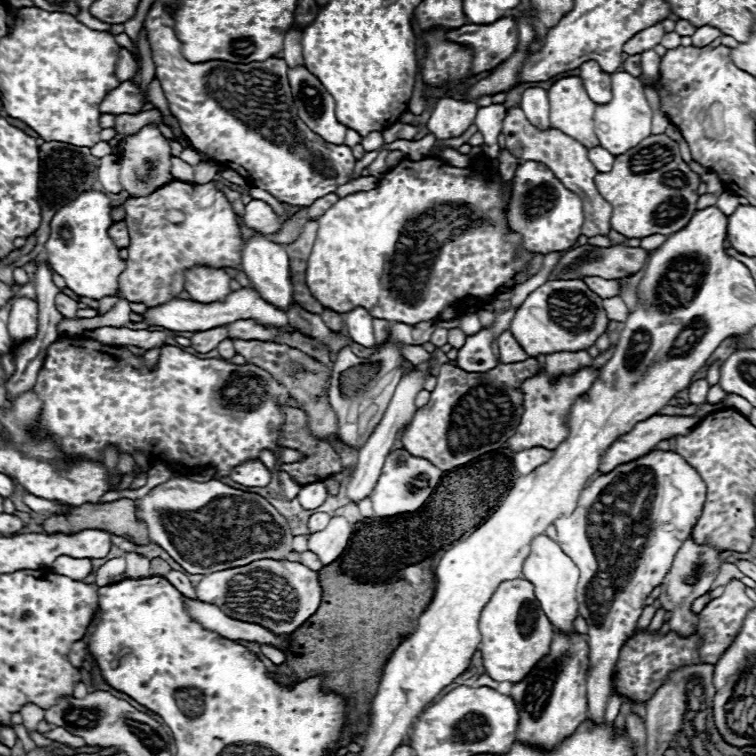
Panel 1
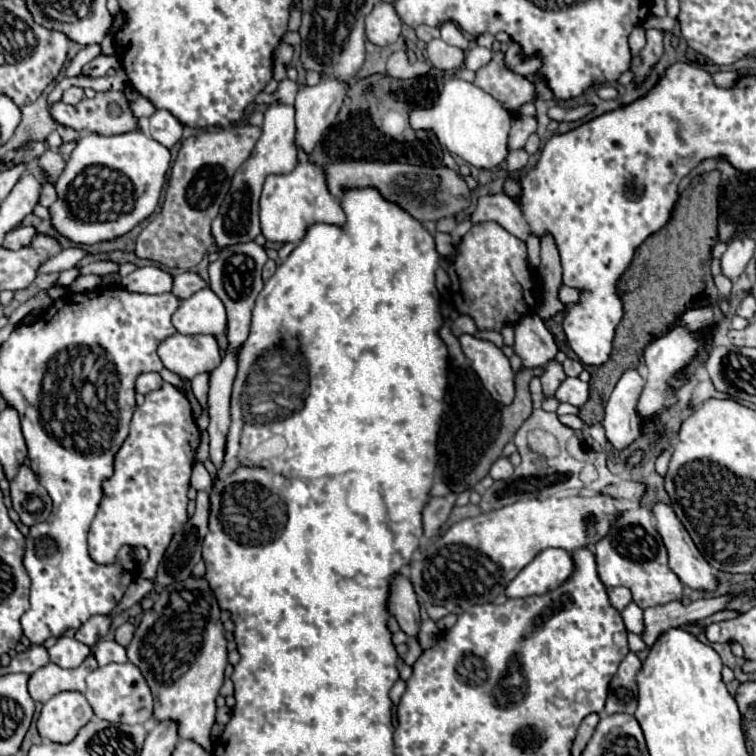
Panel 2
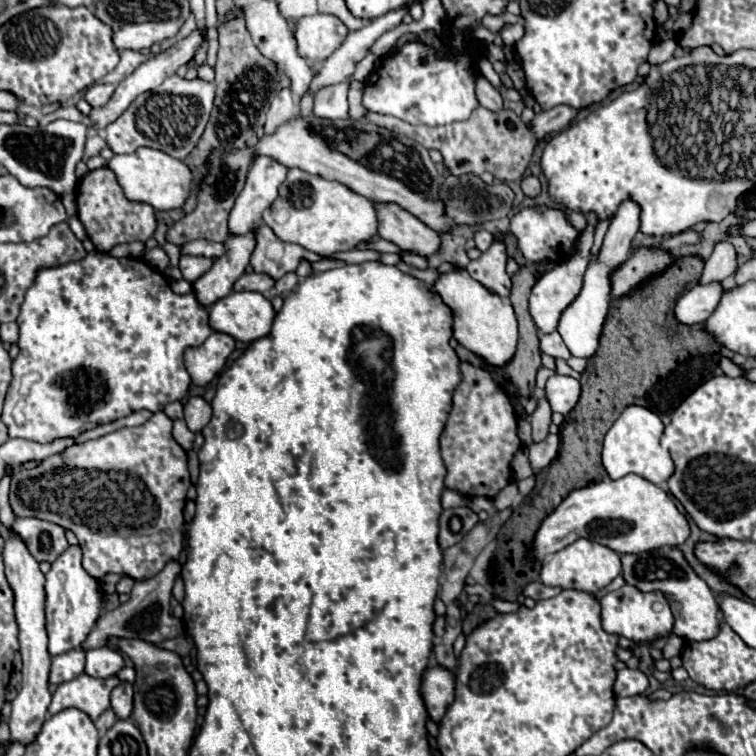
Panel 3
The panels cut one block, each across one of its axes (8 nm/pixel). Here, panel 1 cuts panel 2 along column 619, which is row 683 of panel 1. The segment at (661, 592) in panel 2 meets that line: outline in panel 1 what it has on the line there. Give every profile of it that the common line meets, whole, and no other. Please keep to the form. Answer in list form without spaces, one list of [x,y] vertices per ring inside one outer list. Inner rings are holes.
[[[554,634],[550,644],[548,656],[544,656],[534,670],[522,680],[512,686],[510,696],[514,698],[520,710],[520,724],[516,738],[528,746],[538,750],[552,752],[564,738],[576,732],[576,726],[586,720],[588,716],[588,702],[586,702],[586,670],[590,664],[588,644],[582,640],[580,634],[564,636]]]

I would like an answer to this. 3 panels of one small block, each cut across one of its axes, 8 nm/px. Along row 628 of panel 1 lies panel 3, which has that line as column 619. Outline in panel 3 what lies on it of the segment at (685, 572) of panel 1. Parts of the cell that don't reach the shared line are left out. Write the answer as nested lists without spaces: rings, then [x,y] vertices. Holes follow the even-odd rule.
[[[630,668],[618,670],[618,678],[614,684],[617,697],[636,696],[644,694],[646,690],[648,690],[648,676],[642,670],[630,670]]]

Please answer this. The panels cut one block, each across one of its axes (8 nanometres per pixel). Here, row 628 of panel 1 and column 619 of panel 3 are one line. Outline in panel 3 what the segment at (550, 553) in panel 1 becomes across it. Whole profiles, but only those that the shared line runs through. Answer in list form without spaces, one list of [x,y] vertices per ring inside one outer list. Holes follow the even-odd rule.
[[[578,538],[576,542],[572,542],[570,546],[562,548],[560,552],[548,556],[542,562],[540,582],[546,584],[546,586],[574,588],[574,590],[596,594],[602,588],[606,588],[620,572],[622,572],[620,554],[616,554],[614,550],[610,550],[610,548],[606,548],[606,546],[598,544],[598,542],[590,542],[586,538]]]

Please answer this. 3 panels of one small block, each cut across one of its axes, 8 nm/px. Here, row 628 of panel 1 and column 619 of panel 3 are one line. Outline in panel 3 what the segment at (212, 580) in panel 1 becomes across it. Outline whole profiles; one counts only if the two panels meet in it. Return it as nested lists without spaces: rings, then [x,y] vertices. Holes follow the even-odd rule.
[[[636,248],[630,258],[612,276],[612,296],[632,292],[640,282],[664,272],[672,264],[672,254],[666,250]]]

